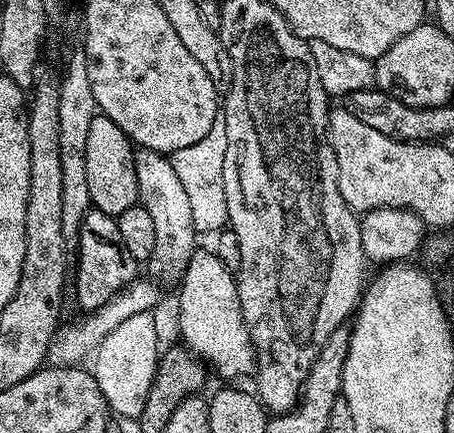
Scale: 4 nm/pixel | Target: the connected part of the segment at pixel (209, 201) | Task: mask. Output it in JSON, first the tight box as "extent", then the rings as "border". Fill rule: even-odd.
{"extent":[171,109,228,234],"border":[[[219,109],[215,115],[215,124],[201,142],[174,152],[171,156],[177,178],[180,179],[181,186],[185,187],[185,194],[188,195],[192,205],[193,224],[196,233],[199,234],[203,234],[203,232],[218,233],[228,223],[228,206],[225,204],[224,186],[226,145],[225,114],[222,109]]]}

